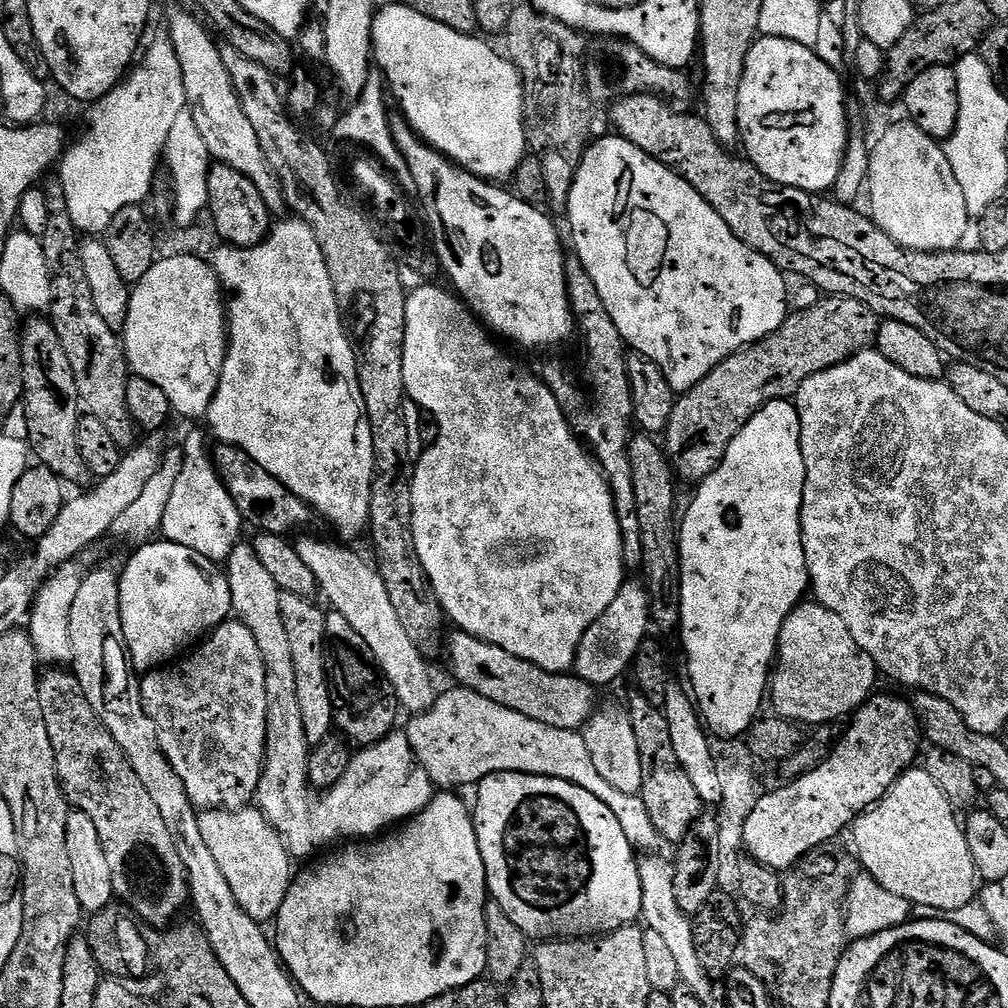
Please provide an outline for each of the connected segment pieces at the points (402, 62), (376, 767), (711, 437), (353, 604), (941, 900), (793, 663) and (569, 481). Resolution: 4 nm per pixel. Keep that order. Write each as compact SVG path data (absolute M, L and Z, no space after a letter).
M396 2L389 8L381 7L377 11L372 21L372 51L374 53L375 63L379 71L384 73L387 87L391 95L400 99L399 111L402 113L409 126L427 142L430 147L437 148L443 156L447 156L453 164L458 164L465 168L467 172L472 172L480 179L489 182L504 182L515 173L518 165L523 162L526 153L529 151L528 135L524 132L524 84L520 81L520 72L515 64L508 59L507 55L495 52L479 35L450 30L450 26L442 26L442 22L434 22L434 18L426 18L426 14L418 14L410 6L403 2Z
M247 542L237 544L229 554L226 561L226 575L230 586L233 613L248 627L250 634L254 634L254 642L258 642L258 650L262 650L262 662L266 666L266 754L264 773L258 782L254 800L270 822L270 826L274 826L289 856L293 861L300 862L307 856L314 855L315 852L323 853L341 842L360 842L365 838L379 837L385 830L403 825L417 816L431 802L434 785L424 767L418 762L407 735L400 730L393 731L392 735L379 740L377 744L357 751L346 774L342 774L340 781L332 788L325 788L319 792L312 787L311 782L308 781L310 745L302 722L302 706L298 706L296 663L288 633L290 624L289 621L284 621L284 604L280 601L282 593L278 582L274 582L274 577L266 571L266 566L262 566L255 547Z
M829 295L820 299L824 300L802 309L801 312L793 311L784 319L782 326L774 330L774 334L762 338L757 344L741 348L733 356L726 357L717 368L710 370L710 374L706 374L706 378L702 378L702 382L698 382L698 386L694 386L677 399L670 414L668 430L663 433L662 440L666 445L668 459L672 462L673 473L681 481L705 480L722 462L730 442L734 442L742 426L746 426L746 422L750 422L750 418L754 418L758 410L775 400L792 400L802 382L806 382L806 378L822 370L830 370L854 358L859 352L869 351L875 345L876 332L880 329L881 321L871 306L845 296Z
M301 535L294 547L298 558L310 566L319 591L329 600L331 611L342 614L354 631L370 646L370 654L378 662L378 666L386 674L390 686L394 686L394 694L398 698L401 709L408 714L419 714L427 711L436 701L438 688L432 685L432 676L428 673L429 661L424 659L410 642L406 630L402 626L402 618L398 618L398 610L394 610L394 602L390 602L390 594L386 590L386 582L382 582L380 573L371 563L368 564L356 552L351 552L343 543L327 544L316 536Z
M913 766L901 774L890 786L888 793L875 804L873 808L857 816L856 823L851 829L856 839L858 864L867 875L874 877L878 886L890 890L890 894L898 894L898 898L906 898L913 906L932 906L937 910L958 910L975 901L978 896L976 884L978 877L974 858L970 858L970 846L966 846L966 834L961 821L958 819L957 809L938 790L938 782L930 778L923 766Z
M801 602L786 618L780 631L774 671L770 676L770 704L772 700L776 707L773 708L775 715L801 726L840 722L844 715L845 719L873 695L875 688L872 687L876 684L876 676L878 677L878 669L875 660L860 649L858 642L854 642L854 634L846 630L846 622L842 622L838 614L815 602Z
M427 284L407 293L406 342L402 358L407 399L435 419L440 427L436 444L419 453L412 470L412 529L414 546L418 546L418 558L428 575L431 591L444 607L447 619L451 623L453 620L459 631L469 632L474 638L498 646L547 672L567 673L576 663L576 651L582 642L582 634L586 634L586 630L590 630L593 622L604 613L606 606L618 598L618 590L626 579L622 530L618 526L612 491L600 465L586 451L581 437L568 425L566 414L548 385L535 371L531 372L510 353L503 352L495 344L497 341L490 335L489 329L451 291L443 292Z

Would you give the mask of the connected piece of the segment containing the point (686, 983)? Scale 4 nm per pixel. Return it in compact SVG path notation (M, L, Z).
M651 854L639 857L642 878L642 920L647 928L655 930L663 938L674 954L681 985L691 990L698 999L708 1002L711 1001L714 982L708 977L706 970L702 970L702 962L698 962L698 950L694 950L693 921L678 906L678 898L674 898L674 867L666 861L664 856Z

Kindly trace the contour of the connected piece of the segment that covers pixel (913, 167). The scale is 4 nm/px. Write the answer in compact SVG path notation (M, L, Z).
M901 118L892 124L871 145L866 198L872 203L872 221L910 252L950 252L961 247L960 239L968 232L968 207L966 194L954 178L954 170L948 161L948 153L937 141L931 140L917 124Z

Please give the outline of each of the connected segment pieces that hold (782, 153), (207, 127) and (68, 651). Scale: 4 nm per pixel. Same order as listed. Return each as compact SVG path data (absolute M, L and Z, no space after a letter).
M761 35L757 39L746 58L746 66L742 74L742 86L738 90L738 122L740 123L742 148L745 148L743 151L746 153L747 159L752 161L753 166L762 175L773 180L775 184L781 184L783 188L797 188L813 194L824 194L834 188L835 180L838 178L842 166L848 138L846 93L844 94L844 84L840 80L842 80L841 73L835 72L830 66L826 66L825 62L822 62L822 59L811 48L802 46L798 42L790 42L786 38Z
M176 12L172 16L170 35L182 66L192 117L194 122L198 122L209 157L238 170L238 174L246 174L246 178L258 186L258 194L262 194L262 202L266 202L269 212L279 214L286 208L280 179L272 173L258 142L258 134L254 134L254 126L250 126L250 118L246 118L246 110L242 110L240 96L234 90L234 82L220 57L220 48L212 41L213 33L205 28L188 12Z
M95 540L90 548L80 553L68 563L55 569L52 575L40 588L39 594L32 606L32 613L28 619L28 631L40 656L41 665L68 666L72 663L72 647L70 646L70 613L74 608L74 600L81 590L81 584L88 571L101 563L106 554L102 551L103 541Z

